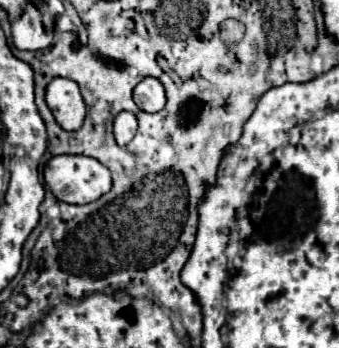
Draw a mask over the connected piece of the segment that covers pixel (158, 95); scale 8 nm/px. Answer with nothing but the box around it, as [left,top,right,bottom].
[133,77,165,113]

